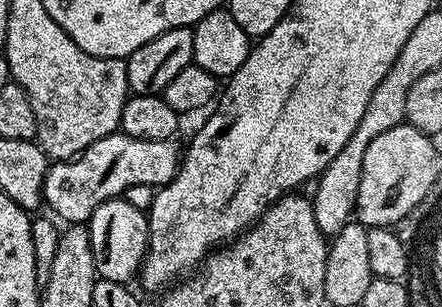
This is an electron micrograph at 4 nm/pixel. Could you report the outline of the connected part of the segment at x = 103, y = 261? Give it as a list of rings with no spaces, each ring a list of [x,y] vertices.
[[[125,196],[113,197],[96,211],[92,211],[88,222],[90,242],[92,243],[92,259],[96,263],[96,271],[101,279],[112,279],[121,285],[133,282],[139,276],[142,260],[150,247],[150,219],[143,210],[132,207]]]

